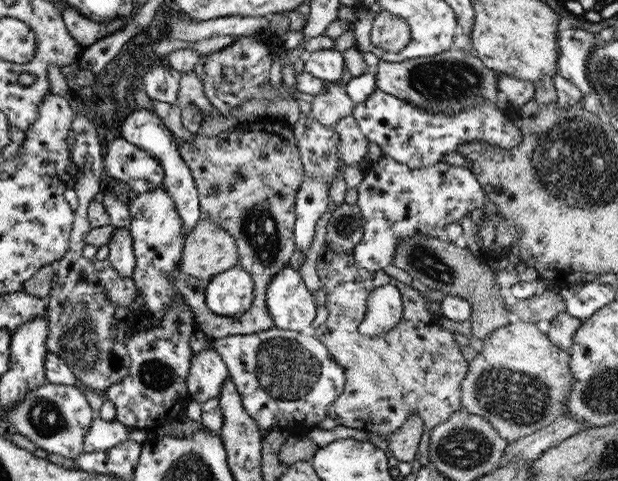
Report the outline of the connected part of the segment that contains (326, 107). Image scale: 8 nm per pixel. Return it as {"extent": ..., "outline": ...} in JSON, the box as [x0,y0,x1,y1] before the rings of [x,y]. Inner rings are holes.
{"extent":[311,83,355,128],"outline":[[[344,83],[326,84],[325,90],[311,102],[311,115],[317,122],[330,128],[336,127],[341,119],[352,114],[355,104],[346,94]]]}

